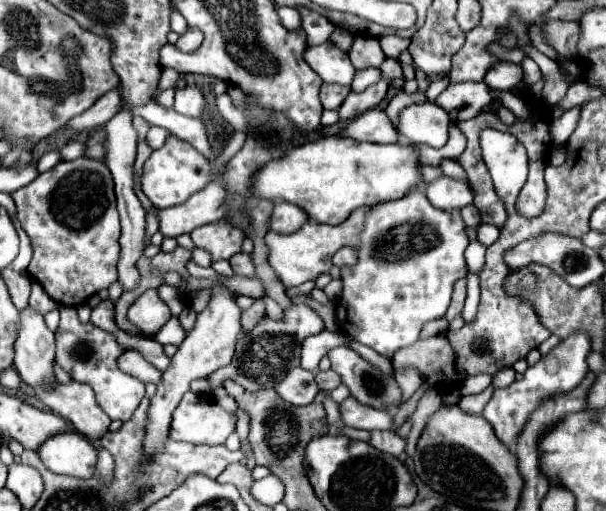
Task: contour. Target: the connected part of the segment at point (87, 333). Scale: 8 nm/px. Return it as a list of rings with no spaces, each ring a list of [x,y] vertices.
[[[61,305],[61,323],[55,331],[57,337],[57,363],[79,383],[91,385],[99,407],[109,415],[109,419],[129,421],[139,401],[145,395],[145,383],[123,373],[117,367],[117,357],[125,351],[111,333],[95,327],[93,323],[81,323],[73,305]]]

